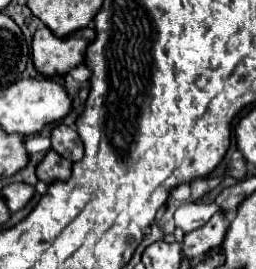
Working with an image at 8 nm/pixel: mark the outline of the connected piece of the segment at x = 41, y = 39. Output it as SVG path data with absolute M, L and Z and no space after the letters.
M41 24L31 44L33 64L43 76L65 76L83 62L85 48L91 44L93 38L95 30L91 26L59 38Z

